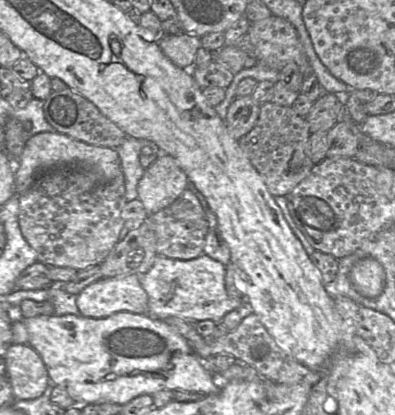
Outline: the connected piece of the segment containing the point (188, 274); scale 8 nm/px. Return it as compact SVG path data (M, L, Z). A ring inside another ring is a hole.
M206 254L190 260L158 256L151 269L139 275L148 295L148 315L164 320L177 317L190 323L212 320L220 323L229 312L239 310L242 302L230 297L225 288L226 266Z

